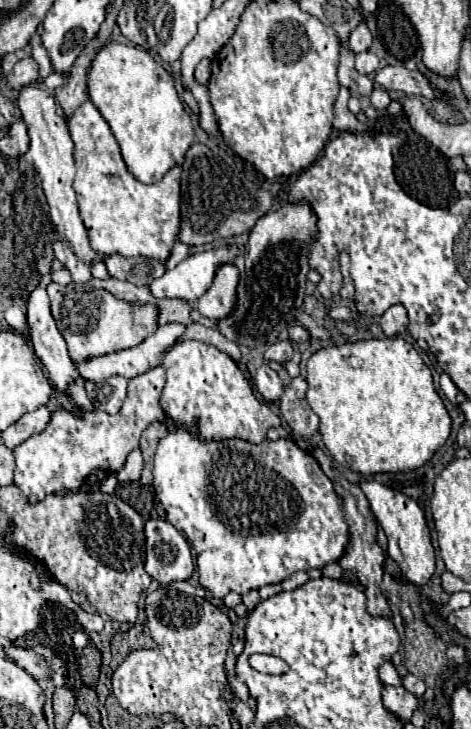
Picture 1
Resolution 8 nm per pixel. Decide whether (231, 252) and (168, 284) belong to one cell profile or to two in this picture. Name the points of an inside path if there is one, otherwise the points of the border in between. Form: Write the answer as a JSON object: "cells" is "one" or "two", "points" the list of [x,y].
{"cells":"one","points":[[194,270]]}

